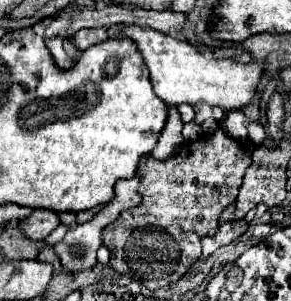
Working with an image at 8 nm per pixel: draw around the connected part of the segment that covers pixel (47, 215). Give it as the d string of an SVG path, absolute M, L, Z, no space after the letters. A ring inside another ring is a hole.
M34 210L26 222L20 224L24 234L32 240L44 240L50 232L54 232L60 226L60 218L52 210Z

